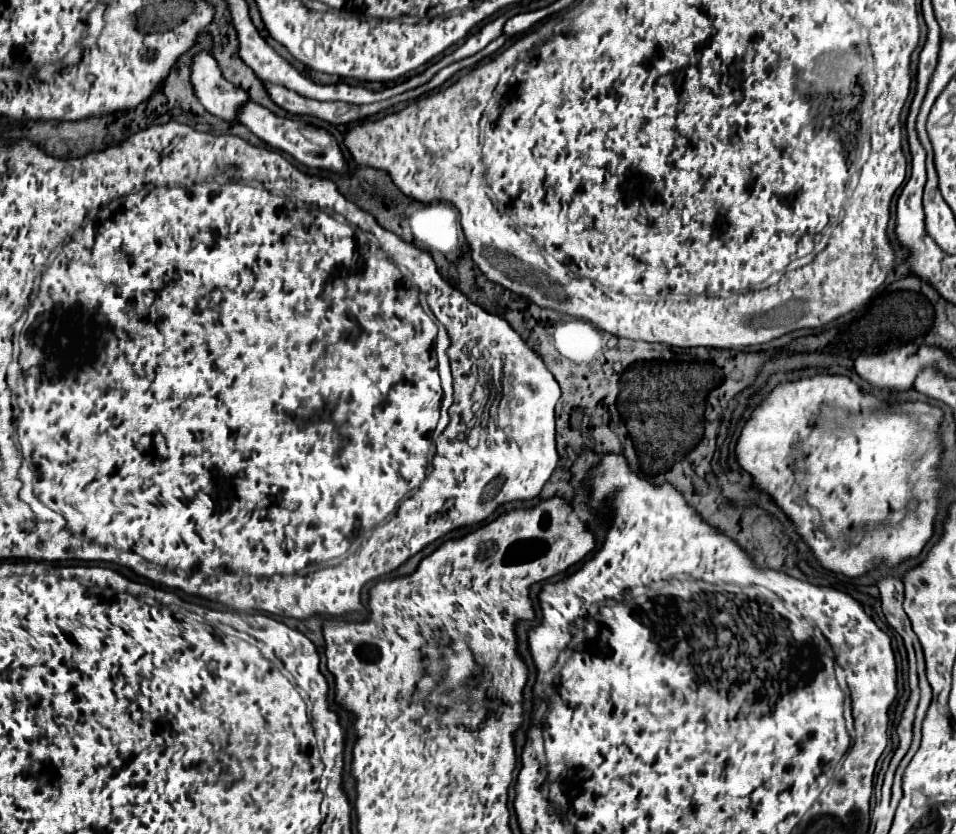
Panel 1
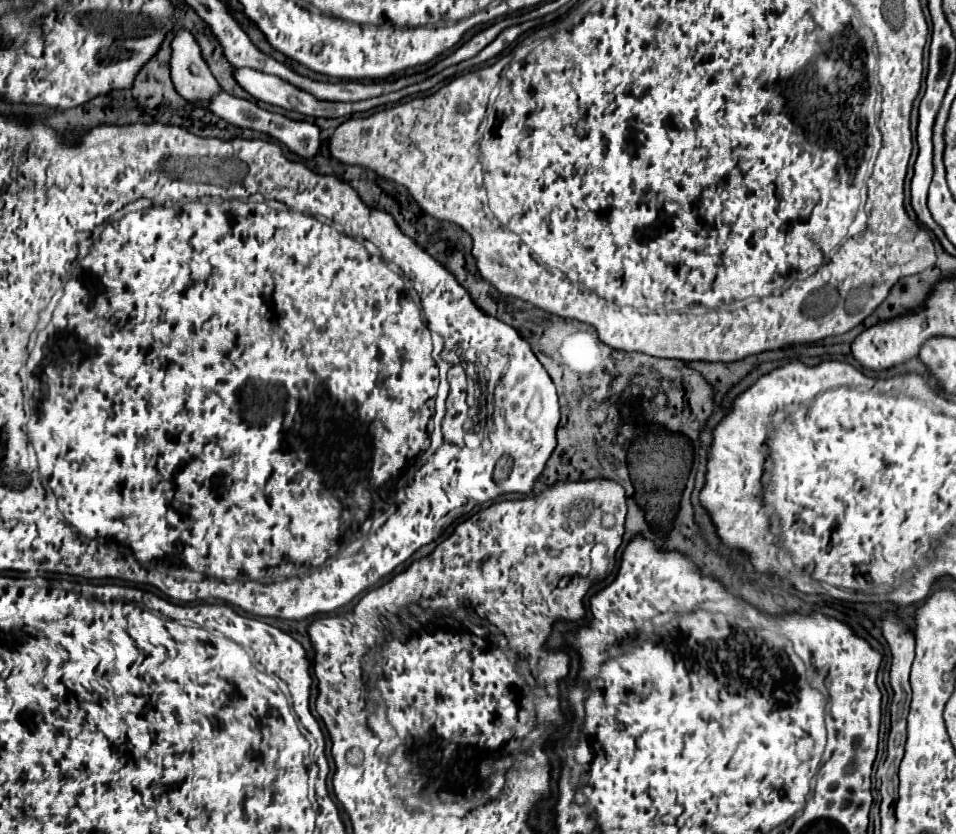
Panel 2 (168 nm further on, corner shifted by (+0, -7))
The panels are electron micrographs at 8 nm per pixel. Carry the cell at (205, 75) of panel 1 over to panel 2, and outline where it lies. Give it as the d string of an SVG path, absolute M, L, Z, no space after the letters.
M178 30L170 46L170 74L174 88L182 98L210 98L214 90L220 90L200 54L200 46L188 30Z

